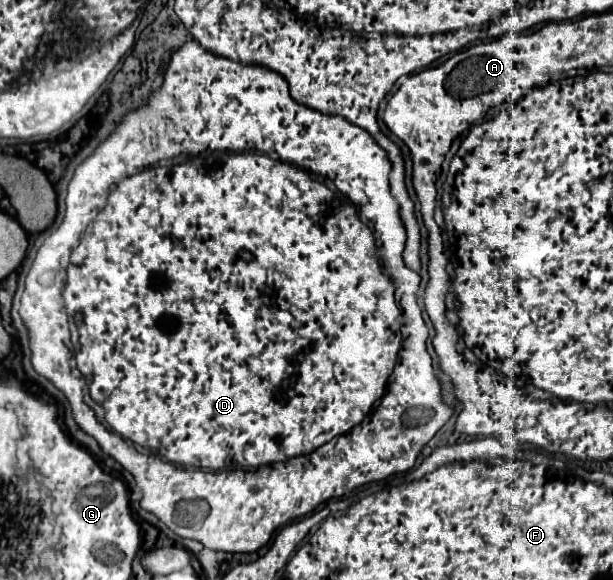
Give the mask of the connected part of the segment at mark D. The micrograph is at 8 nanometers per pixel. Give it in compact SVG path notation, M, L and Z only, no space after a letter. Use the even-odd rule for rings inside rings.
M189 40L189 42L185 42L185 46L181 46L179 50L175 50L175 54L171 56L171 62L169 62L169 66L167 66L167 70L165 70L165 76L163 76L163 84L161 84L161 88L157 88L157 90L153 90L151 94L149 94L149 100L147 100L147 104L141 104L139 108L133 108L133 110L129 110L123 118L121 118L121 122L117 124L117 128L95 148L95 152L91 154L91 156L87 156L79 166L77 166L77 170L75 170L75 174L73 174L73 178L71 178L71 182L69 182L69 192L67 192L67 210L65 210L65 218L63 218L63 222L61 222L61 226L51 234L51 236L47 236L45 238L45 242L43 242L43 246L37 250L37 256L35 256L35 260L33 260L33 266L31 266L31 270L29 270L29 274L27 274L27 278L25 278L25 292L23 292L23 296L21 296L21 308L19 308L19 314L21 314L21 320L23 320L23 324L25 324L25 328L27 328L27 332L29 332L29 348L31 348L31 364L33 364L33 370L39 374L39 376L43 376L43 378L47 378L49 382L53 382L53 386L57 388L57 390L61 390L63 392L63 396L67 398L67 402L71 404L71 412L73 412L73 418L75 418L75 422L79 424L79 428L83 430L83 432L87 432L91 438L95 438L97 442L99 442L99 446L101 446L101 450L107 454L107 456L111 456L115 462L119 462L133 478L135 478L135 482L137 482L137 486L141 488L141 508L143 510L147 510L147 512L151 512L151 514L155 514L163 524L167 524L167 528L171 528L177 536L181 536L181 538L191 538L191 540L197 540L197 542L201 542L203 546L207 546L209 550L215 550L215 552L231 552L231 554L251 554L251 552L255 552L255 550L259 550L261 546L265 546L269 540L271 540L271 536L275 534L275 530L277 528L281 528L281 526L285 526L287 522L291 522L291 520L295 520L295 518L301 518L301 516L305 516L305 514L309 514L309 512L313 512L317 506L321 506L323 502L327 502L327 500L331 500L331 498L341 498L343 494L347 494L347 492L351 492L353 488L357 488L357 486L363 486L363 484L367 484L367 482L375 482L379 480L383 480L387 478L387 476L391 476L393 474L397 474L397 472L405 472L405 470L409 470L409 468L413 468L413 464L415 464L415 460L417 460L417 456L419 456L419 452L421 452L421 448L437 434L437 430L451 418L451 414L453 414L453 406L451 404L447 404L447 402L443 402L443 396L441 396L441 382L439 382L439 378L435 376L435 370L433 370L433 360L431 360L431 354L427 352L427 338L429 338L429 328L427 328L427 324L425 324L425 320L423 320L423 310L421 310L421 306L419 306L419 302L417 302L417 296L419 296L419 284L421 284L421 276L417 274L417 272L413 272L413 270L409 270L407 266L405 266L405 262L403 262L403 250L405 250L405 240L407 240L407 234L405 234L405 226L403 226L403 220L401 220L401 216L399 216L399 204L397 204L397 200L393 198L393 194L391 194L391 188L389 188L389 172L391 172L391 162L389 162L389 158L387 158L387 152L375 142L375 138L371 138L371 134L367 134L365 130L361 130L359 126L355 126L355 124L351 124L351 122L347 122L345 118L339 118L339 116L329 116L329 114L319 114L317 110L311 110L311 108L307 108L307 106L299 106L293 98L291 98L291 94L289 94L289 86L287 86L287 80L281 76L281 74L275 74L273 70L265 70L265 66L247 66L247 64L241 64L241 62L235 62L235 60L227 60L227 58L223 58L223 56L217 56L217 54L213 54L213 52L209 52L209 50L205 50L197 40ZM257 152L277 152L279 154L279 158L281 160L285 160L285 162L279 162L279 160L273 160L273 158L269 158L267 154L257 154ZM179 156L191 156L191 158L187 158L185 162L179 162L179 164L169 164L169 166L155 166L155 164L159 164L159 162L163 162L163 160L173 160L173 158L179 158ZM315 176L327 176L327 178L331 178L333 182L335 182L335 186L343 192L333 192L329 186L325 186L321 180L317 180ZM389 376L395 376L395 380L389 384L389 388L387 388L387 380L389 380ZM87 388L89 388L89 396L97 402L97 404L101 404L101 408L105 410L105 416L103 416L103 420L105 420L105 424L113 430L113 432L117 432L119 436L115 436L111 430L107 430L107 426L103 424L103 422L99 422L97 420L97 416L93 414L93 410L83 402L83 394L87 392ZM379 400L379 406L375 408L375 412L373 414L369 414L371 412L371 408L373 408L373 404ZM125 440L131 440L133 444L139 444L139 446L145 446L145 448L149 448L153 454L157 454L157 456L153 456L153 454L141 454L141 452L137 452L135 448L129 448L129 444L125 442Z

